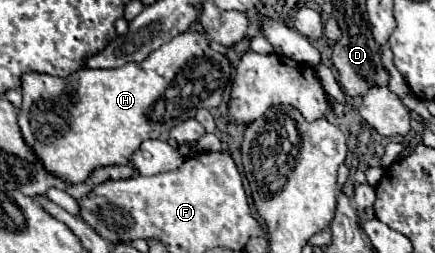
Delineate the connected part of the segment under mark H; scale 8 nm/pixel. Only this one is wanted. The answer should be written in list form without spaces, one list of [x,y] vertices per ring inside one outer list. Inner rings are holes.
[[[186,31],[174,37],[170,43],[152,51],[138,67],[120,69],[78,69],[68,77],[52,77],[44,73],[24,73],[22,75],[22,107],[18,113],[18,125],[22,139],[30,151],[40,159],[44,169],[62,179],[64,183],[82,183],[92,171],[108,165],[130,163],[132,153],[140,147],[144,139],[160,139],[164,117],[166,133],[178,123],[196,115],[198,109],[212,109],[222,103],[224,89],[230,83],[230,63],[224,55],[216,53],[208,45],[204,33]],[[172,85],[172,97],[164,97],[166,89]]]

